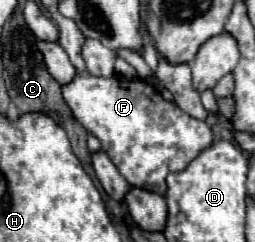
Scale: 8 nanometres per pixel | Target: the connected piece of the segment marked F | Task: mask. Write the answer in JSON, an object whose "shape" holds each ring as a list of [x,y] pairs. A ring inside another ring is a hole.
{"shape":[[[78,74],[72,84],[62,86],[62,92],[76,120],[100,140],[102,150],[114,162],[118,172],[130,186],[142,190],[164,194],[166,176],[170,172],[182,172],[214,142],[206,122],[188,116],[174,102],[156,94],[158,90],[152,84],[140,78],[122,80]]]}

